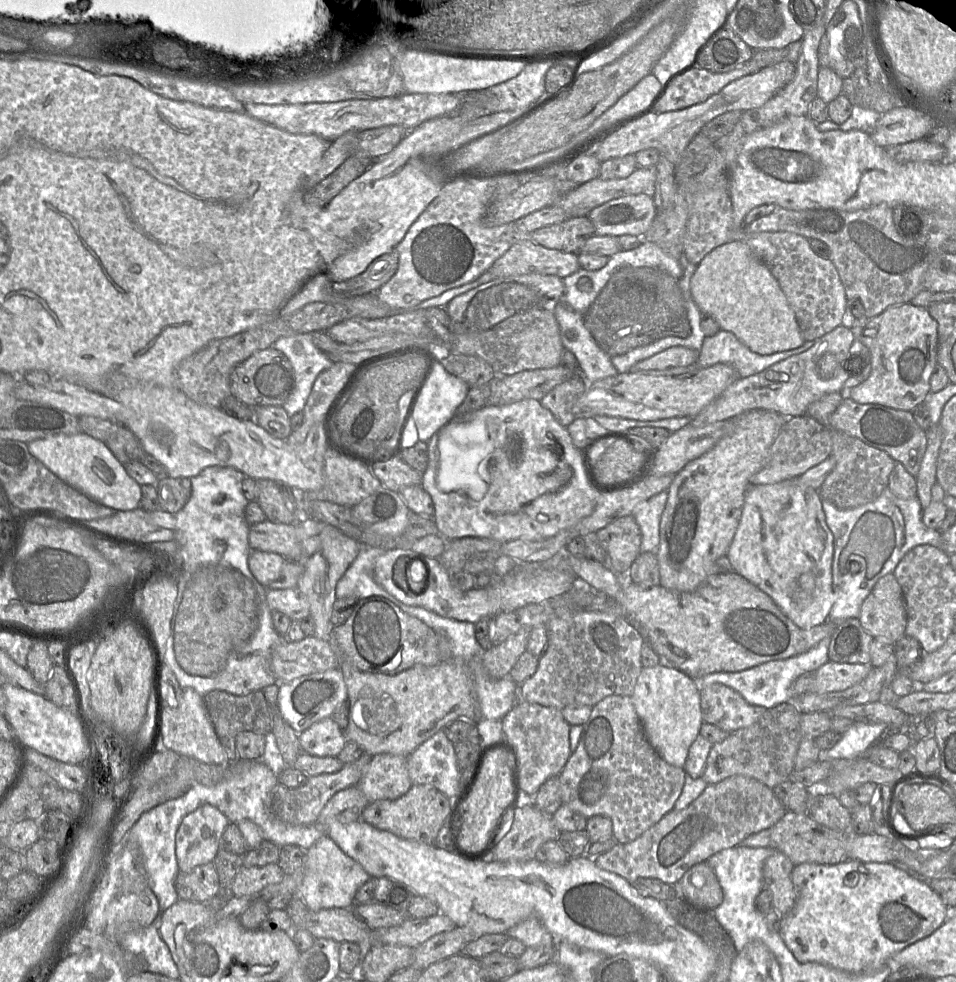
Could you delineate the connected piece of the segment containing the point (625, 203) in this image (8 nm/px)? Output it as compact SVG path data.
M637 194L601 204L591 210L587 217L594 225L596 236L644 237L656 213L654 198L649 194Z

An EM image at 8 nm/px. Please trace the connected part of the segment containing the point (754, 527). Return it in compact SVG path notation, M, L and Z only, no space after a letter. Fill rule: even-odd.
M797 480L751 485L748 488L727 557L736 573L769 595L779 609L802 629L812 628L828 620L834 604L833 555L833 534L826 523L819 490L802 486Z

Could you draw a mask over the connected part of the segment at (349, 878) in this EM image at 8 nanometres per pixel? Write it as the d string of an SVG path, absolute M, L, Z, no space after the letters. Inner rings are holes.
M323 836L305 851L303 880L298 895L311 911L329 908L351 908L358 888L371 877L364 868L348 856L331 838Z

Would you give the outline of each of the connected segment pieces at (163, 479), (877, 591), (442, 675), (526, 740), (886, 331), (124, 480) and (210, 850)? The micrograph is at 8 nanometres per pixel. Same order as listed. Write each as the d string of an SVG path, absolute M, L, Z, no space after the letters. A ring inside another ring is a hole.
M161 476L155 488L160 508L172 514L180 511L191 496L191 481L185 477Z
M894 574L882 577L863 601L859 620L874 639L893 644L905 636L907 612L901 587Z
M451 658L433 666L418 664L398 674L386 675L362 672L346 659L342 659L340 671L347 686L350 709L348 726L343 730L345 738L347 741L355 742L364 753L371 756L378 754L408 756L452 721L456 719L477 721L479 718L473 681L467 662L462 660Z
M518 701L502 719L503 737L514 745L519 759L519 782L527 798L533 798L551 777L558 776L570 755L570 725L561 710Z
M908 303L894 305L879 315L868 320L859 340L868 349L871 371L866 380L854 386L848 397L858 403L876 403L899 410L912 411L924 402L930 392L930 377L937 363L937 322L931 317L927 308Z
M85 433L57 434L28 443L31 456L41 461L51 472L71 487L95 502L115 511L139 507L141 486L125 470L107 444Z
M204 804L187 814L176 833L176 858L180 872L213 862L223 832L231 822L216 807Z

